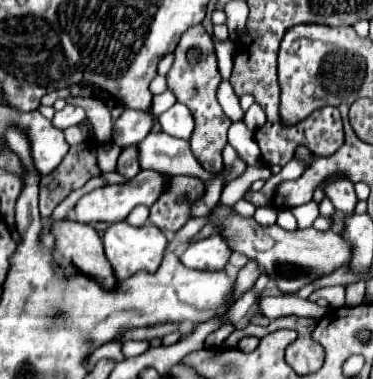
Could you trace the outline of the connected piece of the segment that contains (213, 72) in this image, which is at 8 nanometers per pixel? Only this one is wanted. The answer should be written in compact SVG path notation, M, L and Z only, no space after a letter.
M201 24L191 26L179 40L177 50L175 50L175 62L173 68L167 74L167 84L169 90L175 94L177 102L185 104L195 120L195 130L191 134L191 150L199 164L209 170L209 172L221 172L223 170L223 160L221 160L221 150L227 144L227 128L231 120L225 116L221 110L215 92L221 82L221 74L217 70L217 60L215 60L215 50L211 36L205 32Z

